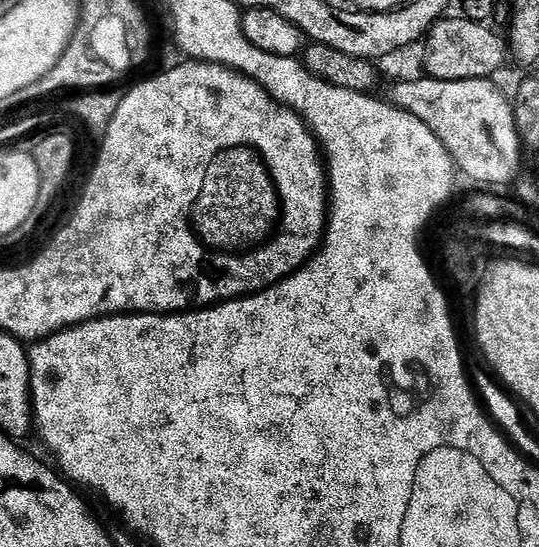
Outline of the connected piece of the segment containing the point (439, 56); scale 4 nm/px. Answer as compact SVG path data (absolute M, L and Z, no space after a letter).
M463 16L443 17L434 23L430 33L424 39L426 46L426 70L431 78L440 80L476 80L477 78L495 77L494 73L501 68L508 58L508 42L490 26L473 22Z

